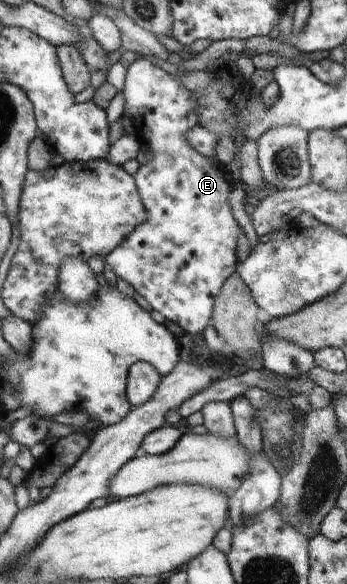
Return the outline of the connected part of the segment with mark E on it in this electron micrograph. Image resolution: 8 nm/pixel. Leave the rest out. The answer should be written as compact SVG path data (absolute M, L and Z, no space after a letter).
M139 56L127 68L122 94L124 112L131 115L135 127L134 136L153 155L147 163L139 166L133 176L149 219L143 225L137 225L137 229L129 233L119 247L105 256L105 264L115 271L119 279L129 283L151 305L153 312L161 313L166 320L177 323L183 331L194 336L210 325L217 297L226 280L235 273L237 265L235 247L241 229L229 205L232 182L224 166L215 165L211 159L199 155L185 141L185 133L195 125L201 126L201 119L197 113L199 105L195 93L187 91L177 77L153 65L150 58Z

